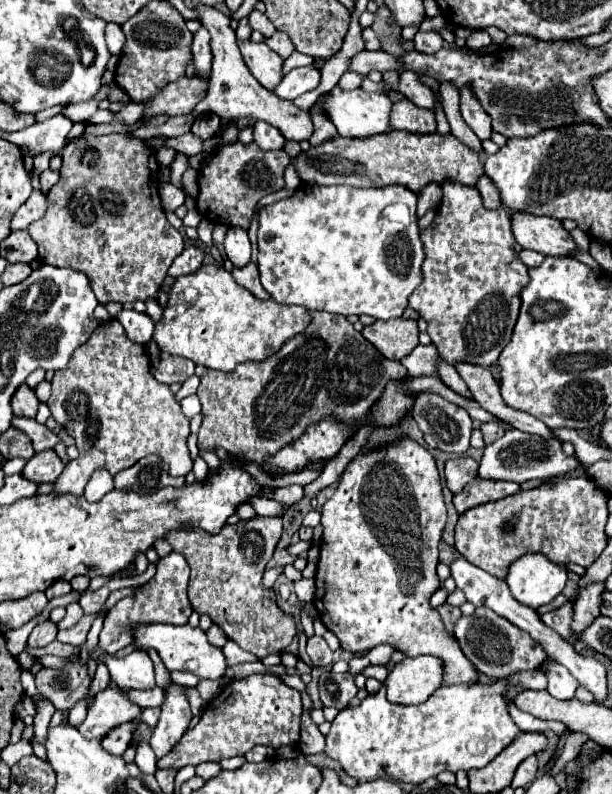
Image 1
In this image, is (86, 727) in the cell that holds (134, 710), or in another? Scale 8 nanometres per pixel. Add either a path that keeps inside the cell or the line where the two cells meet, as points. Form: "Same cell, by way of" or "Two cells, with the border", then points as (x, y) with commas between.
Same cell, by way of (95, 720)

